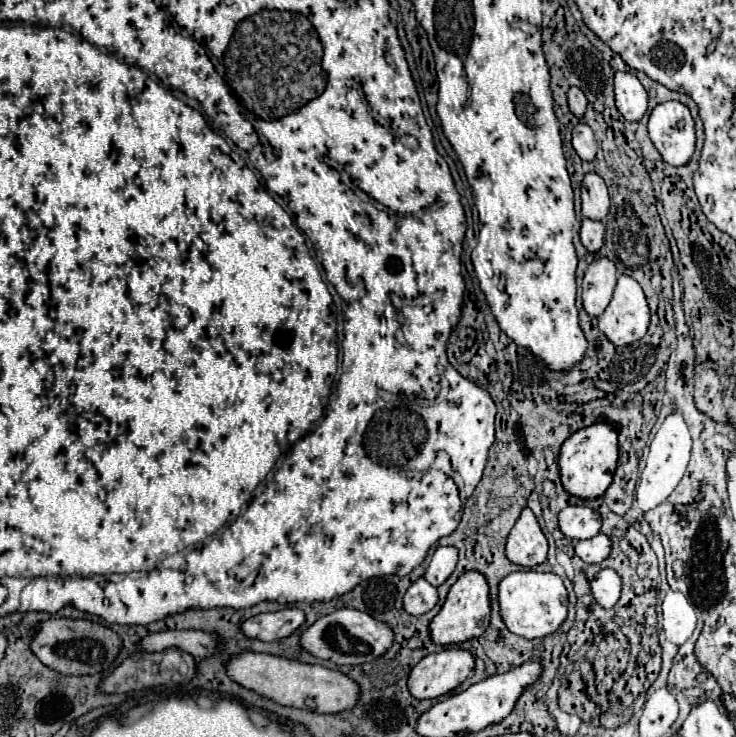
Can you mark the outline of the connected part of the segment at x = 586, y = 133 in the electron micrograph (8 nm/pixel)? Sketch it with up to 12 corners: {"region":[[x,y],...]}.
{"region":[[588,124],[572,130],[572,146],[586,162],[594,160],[598,144]]}

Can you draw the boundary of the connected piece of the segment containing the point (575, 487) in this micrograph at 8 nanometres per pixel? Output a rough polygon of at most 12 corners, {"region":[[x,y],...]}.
{"region":[[598,422],[558,458],[564,490],[582,500],[612,482],[618,438]]}

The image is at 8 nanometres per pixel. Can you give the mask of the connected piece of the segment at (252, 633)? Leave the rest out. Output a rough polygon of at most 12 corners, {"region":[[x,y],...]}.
{"region":[[300,608],[258,614],[242,624],[248,638],[274,642],[306,622]]}

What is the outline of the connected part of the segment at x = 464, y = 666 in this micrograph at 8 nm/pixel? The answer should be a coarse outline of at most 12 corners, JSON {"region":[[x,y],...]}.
{"region":[[468,650],[422,658],[410,672],[414,698],[438,698],[474,670]]}

